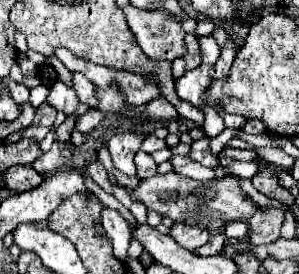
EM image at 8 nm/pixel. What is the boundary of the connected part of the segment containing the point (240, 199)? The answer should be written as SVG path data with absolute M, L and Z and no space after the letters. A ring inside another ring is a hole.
M177 172L155 174L147 180L141 180L139 188L135 192L129 190L129 194L131 194L131 198L145 202L145 206L149 210L169 216L173 222L181 220L189 226L205 228L211 234L221 232L231 222L237 222L237 220L247 222L247 218L251 218L251 214L255 214L255 210L257 210L257 206L249 198L249 194L241 188L239 176L231 174L231 172L227 172L223 178L217 178L213 182L191 180L191 178L185 178Z

